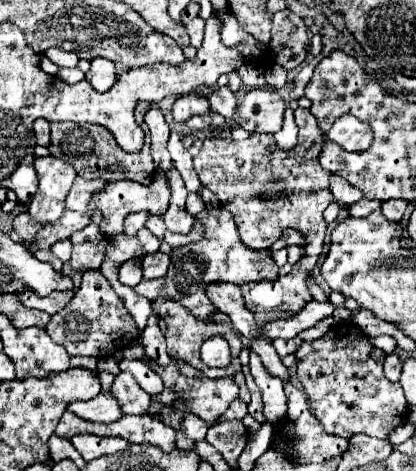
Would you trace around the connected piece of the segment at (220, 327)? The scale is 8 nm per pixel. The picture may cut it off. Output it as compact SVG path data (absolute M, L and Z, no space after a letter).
M166 300L166 302L162 302L162 306L160 306L160 318L164 318L166 324L168 324L166 340L168 340L168 354L170 354L172 358L190 362L194 368L202 370L204 375L211 379L233 377L236 372L242 370L242 365L238 358L240 353L231 353L232 360L230 365L226 368L210 368L205 364L202 364L202 360L200 360L200 346L202 346L202 342L204 342L206 338L214 336L214 334L224 336L233 352L241 351L243 347L242 342L228 322L200 322L200 318L196 318L190 310L184 310L184 306L180 306L180 304L174 302L174 300Z

